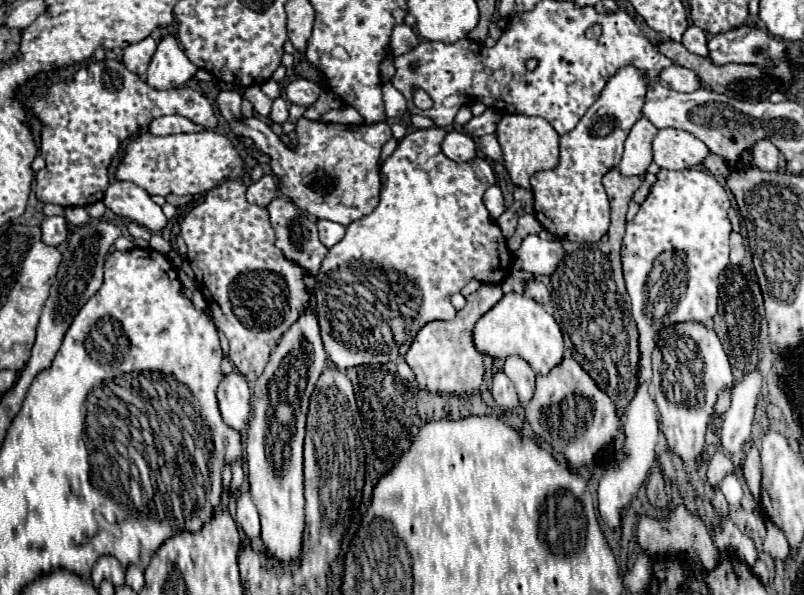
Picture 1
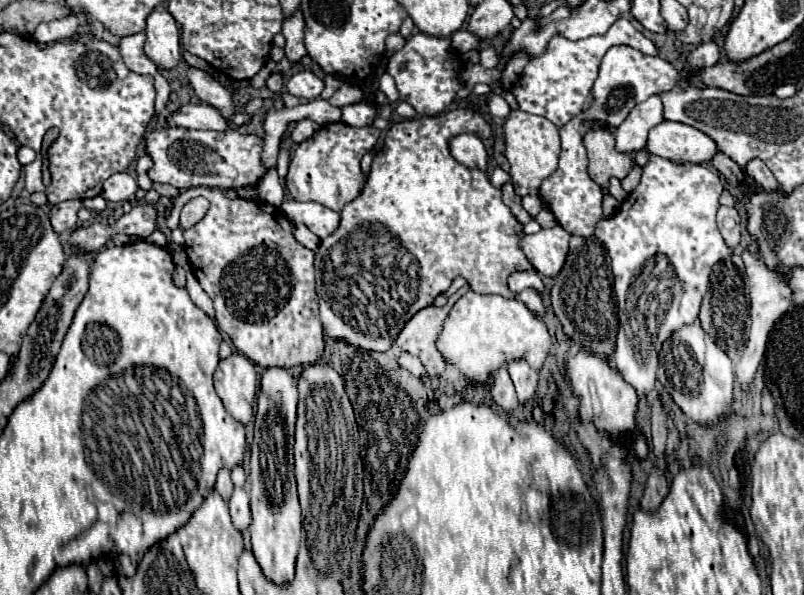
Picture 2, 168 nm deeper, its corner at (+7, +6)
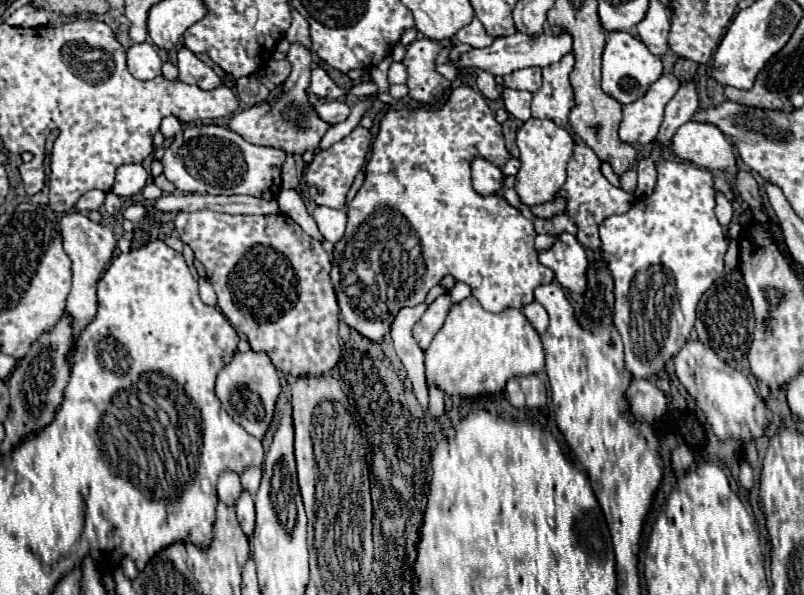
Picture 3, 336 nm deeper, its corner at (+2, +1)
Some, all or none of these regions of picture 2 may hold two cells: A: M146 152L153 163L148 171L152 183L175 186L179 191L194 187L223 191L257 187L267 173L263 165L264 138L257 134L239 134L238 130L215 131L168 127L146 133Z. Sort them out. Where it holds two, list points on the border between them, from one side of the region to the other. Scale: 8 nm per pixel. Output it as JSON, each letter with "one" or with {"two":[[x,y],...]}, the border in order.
{"A":"one"}

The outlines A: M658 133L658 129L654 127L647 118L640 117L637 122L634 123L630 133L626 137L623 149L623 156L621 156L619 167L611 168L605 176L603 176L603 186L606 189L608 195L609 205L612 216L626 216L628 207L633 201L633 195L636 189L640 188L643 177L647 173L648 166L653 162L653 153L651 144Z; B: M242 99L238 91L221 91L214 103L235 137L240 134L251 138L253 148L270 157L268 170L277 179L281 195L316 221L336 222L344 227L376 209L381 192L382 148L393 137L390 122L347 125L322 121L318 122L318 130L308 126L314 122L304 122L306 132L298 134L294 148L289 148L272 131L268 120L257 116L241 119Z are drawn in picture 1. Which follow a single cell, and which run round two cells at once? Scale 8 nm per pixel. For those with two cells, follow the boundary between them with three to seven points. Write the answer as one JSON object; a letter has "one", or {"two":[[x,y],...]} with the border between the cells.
{"A":{"two":[[618,168],[619,172],[624,176],[638,175],[641,178]]},"B":"one"}

